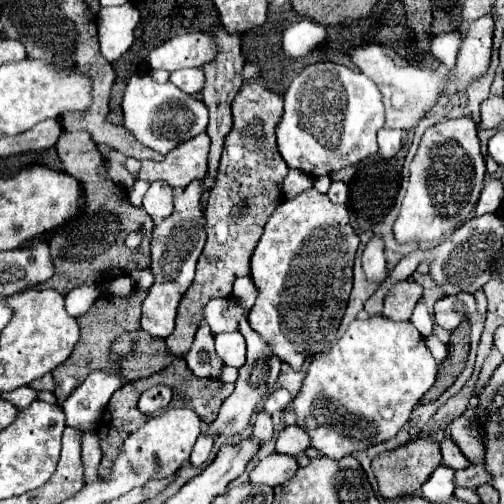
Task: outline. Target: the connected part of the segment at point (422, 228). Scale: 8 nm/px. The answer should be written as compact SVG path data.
M466 116L440 122L424 132L410 166L408 192L394 224L394 236L398 242L436 242L472 216L486 176L476 130L476 122Z

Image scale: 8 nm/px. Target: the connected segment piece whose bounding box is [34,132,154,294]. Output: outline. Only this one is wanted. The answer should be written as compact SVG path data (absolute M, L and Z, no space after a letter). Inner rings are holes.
M62 132L56 142L56 152L62 160L64 170L78 178L84 188L86 206L84 212L68 222L66 226L54 230L48 240L52 260L56 264L56 272L46 284L38 284L34 288L52 288L60 294L68 294L72 288L82 284L106 284L118 276L128 276L132 270L150 266L150 234L154 230L154 220L144 212L144 208L134 208L128 202L128 190L120 184L114 184L106 178L106 158L98 152L94 140L88 132ZM130 232L142 232L144 242L138 250L128 250L124 246L124 238Z

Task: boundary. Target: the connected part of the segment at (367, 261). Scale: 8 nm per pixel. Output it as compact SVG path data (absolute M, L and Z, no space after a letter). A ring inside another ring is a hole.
M374 236L362 254L362 268L368 280L382 284L382 280L388 276L386 264L384 264L384 240L380 236Z

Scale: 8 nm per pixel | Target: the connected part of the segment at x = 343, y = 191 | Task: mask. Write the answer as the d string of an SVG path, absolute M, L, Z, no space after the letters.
M332 182L330 190L328 190L328 198L334 204L346 204L346 200L348 200L348 186L344 182Z

